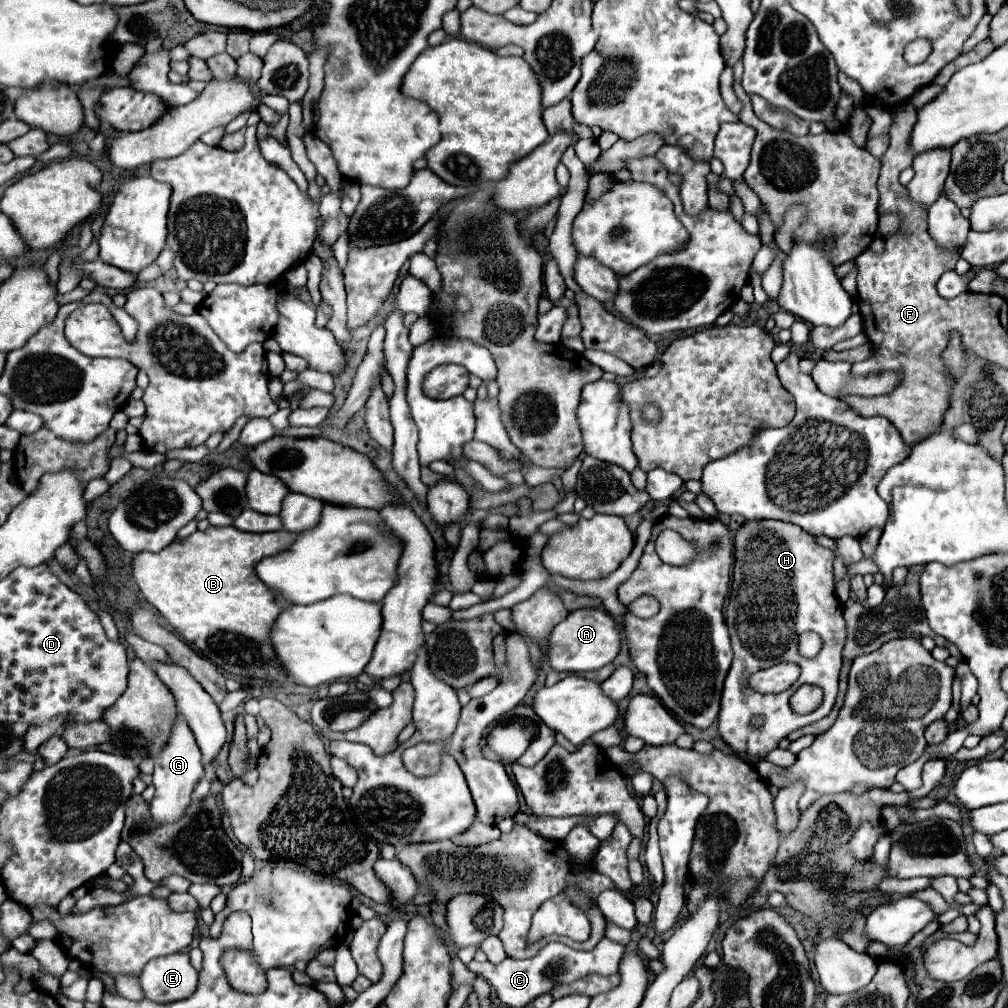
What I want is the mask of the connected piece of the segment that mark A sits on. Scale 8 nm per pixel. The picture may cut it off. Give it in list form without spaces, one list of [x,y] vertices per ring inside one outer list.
[[[582,608],[570,612],[560,624],[554,626],[544,646],[544,654],[548,658],[550,668],[556,672],[600,670],[616,658],[620,650],[620,638],[620,626],[608,612],[600,608]]]

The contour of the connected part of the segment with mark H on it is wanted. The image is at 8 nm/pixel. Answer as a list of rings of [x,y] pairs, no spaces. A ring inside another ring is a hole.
[[[778,520],[746,522],[736,532],[734,550],[736,562],[732,574],[732,592],[726,608],[726,624],[730,630],[734,660],[724,680],[718,732],[734,754],[762,760],[768,752],[776,750],[780,740],[792,730],[812,724],[832,710],[846,626],[840,610],[842,606],[834,594],[834,554],[832,550],[818,546],[808,532]],[[806,630],[818,632],[824,640],[824,648],[816,658],[812,658],[812,662],[794,662],[792,658],[802,658],[796,646],[798,634]],[[780,662],[794,662],[802,670],[800,678],[788,690],[780,694],[758,694],[748,688],[748,676],[752,672]],[[802,684],[820,686],[824,690],[824,702],[818,710],[798,716],[790,710],[788,700]],[[754,716],[760,716],[764,724],[754,728]]]

